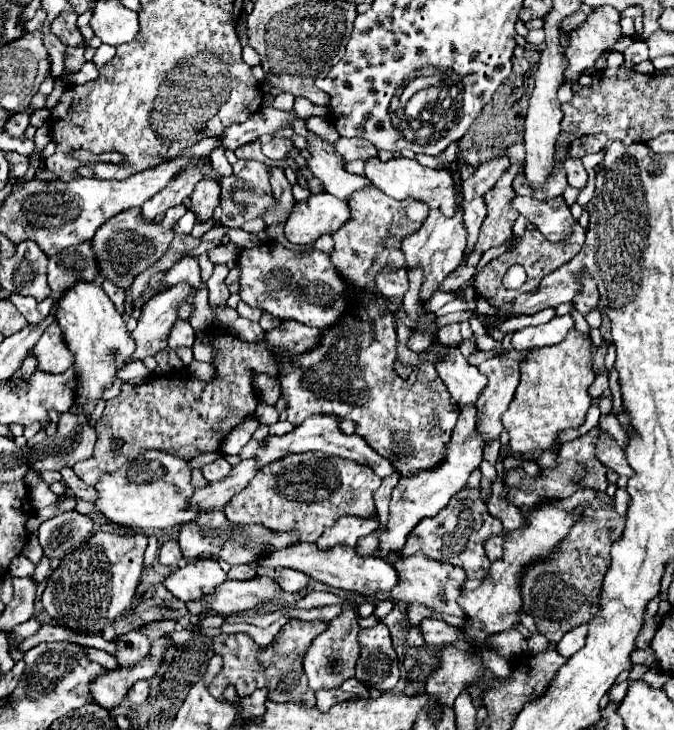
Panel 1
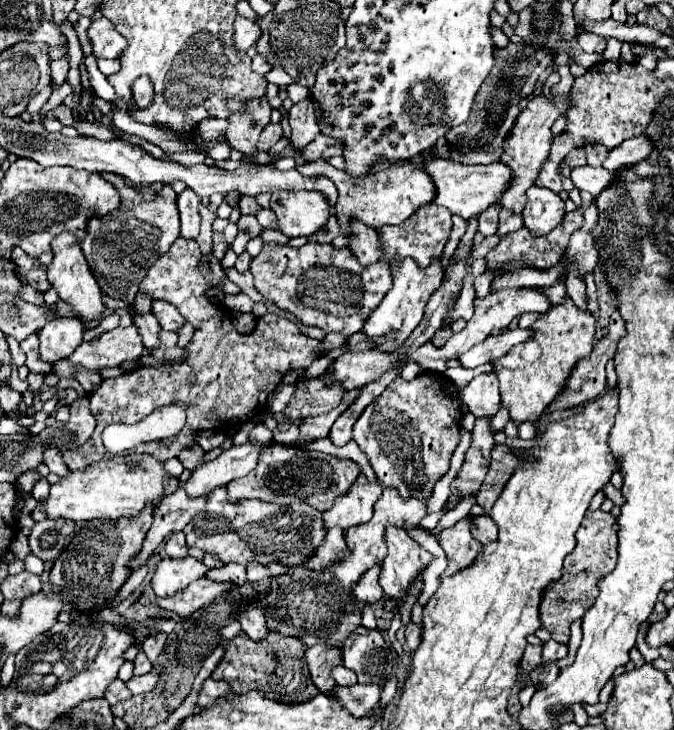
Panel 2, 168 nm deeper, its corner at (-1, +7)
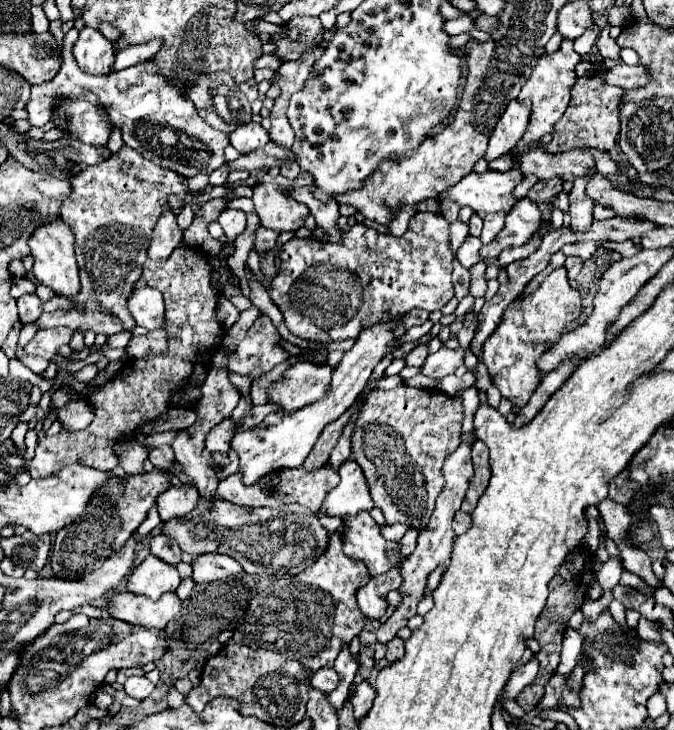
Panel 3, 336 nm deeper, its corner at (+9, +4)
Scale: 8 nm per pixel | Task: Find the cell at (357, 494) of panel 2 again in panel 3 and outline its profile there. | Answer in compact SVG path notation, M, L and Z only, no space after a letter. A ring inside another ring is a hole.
M349 459L339 467L339 475L341 483L325 497L321 515L343 519L349 515L357 515L359 511L371 511L375 505L361 467L353 459Z

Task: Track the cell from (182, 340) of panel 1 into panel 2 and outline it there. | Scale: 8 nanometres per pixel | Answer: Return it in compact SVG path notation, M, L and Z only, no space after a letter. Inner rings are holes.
M155 300L155 302L151 302L151 314L157 318L161 330L177 332L177 330L185 324L185 320L183 320L183 316L179 314L179 310L177 310L173 304L165 302L165 300Z

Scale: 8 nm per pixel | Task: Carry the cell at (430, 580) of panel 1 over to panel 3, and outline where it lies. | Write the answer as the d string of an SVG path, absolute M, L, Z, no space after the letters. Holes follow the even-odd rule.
M361 511L355 517L343 519L345 523L345 555L363 559L369 575L377 577L397 567L403 561L401 543L387 541L381 535L381 527L371 519L369 513Z

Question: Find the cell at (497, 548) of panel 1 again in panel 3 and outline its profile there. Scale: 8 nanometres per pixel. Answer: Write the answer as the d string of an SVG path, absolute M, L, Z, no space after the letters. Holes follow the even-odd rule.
M457 511L455 519L453 519L453 531L455 531L455 535L463 535L465 531L469 531L471 525L473 525L471 515L465 513L465 511Z

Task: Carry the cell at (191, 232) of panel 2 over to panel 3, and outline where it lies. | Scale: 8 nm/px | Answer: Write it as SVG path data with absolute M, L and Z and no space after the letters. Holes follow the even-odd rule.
M169 209L165 211L165 215L161 215L161 219L155 225L147 255L151 259L167 259L181 241L183 241L183 231L177 225L177 215Z

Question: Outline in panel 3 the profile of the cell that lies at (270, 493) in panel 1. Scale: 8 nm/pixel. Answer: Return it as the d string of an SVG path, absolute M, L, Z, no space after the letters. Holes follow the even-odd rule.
M327 465L319 467L317 471L303 471L303 467L297 467L293 471L273 471L273 475L265 475L265 479L259 479L257 483L253 483L253 487L245 487L241 483L241 471L237 471L219 483L217 495L245 507L279 507L287 503L301 503L309 507L313 513L319 513L325 495L337 483L339 483L339 473Z

